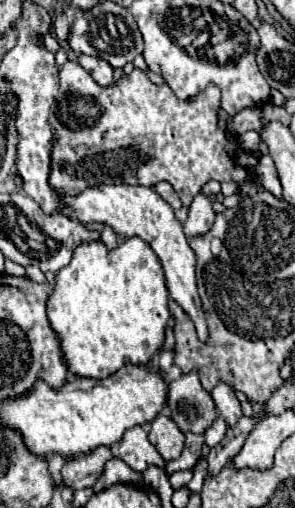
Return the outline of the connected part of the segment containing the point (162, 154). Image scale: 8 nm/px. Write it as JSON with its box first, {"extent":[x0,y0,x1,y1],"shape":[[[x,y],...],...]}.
{"extent":[49,61,259,207],"shape":[[[67,61],[59,67],[59,93],[49,113],[49,125],[53,127],[49,185],[57,197],[77,197],[87,189],[87,169],[99,169],[99,153],[121,147],[135,149],[141,167],[135,175],[125,171],[123,177],[111,171],[111,183],[155,186],[167,181],[185,207],[191,205],[201,185],[209,179],[247,183],[259,159],[243,151],[233,137],[227,137],[227,131],[219,129],[219,105],[221,89],[213,83],[199,95],[181,101],[167,83],[153,83],[141,69],[123,75],[113,87],[99,87],[79,63]]]}

